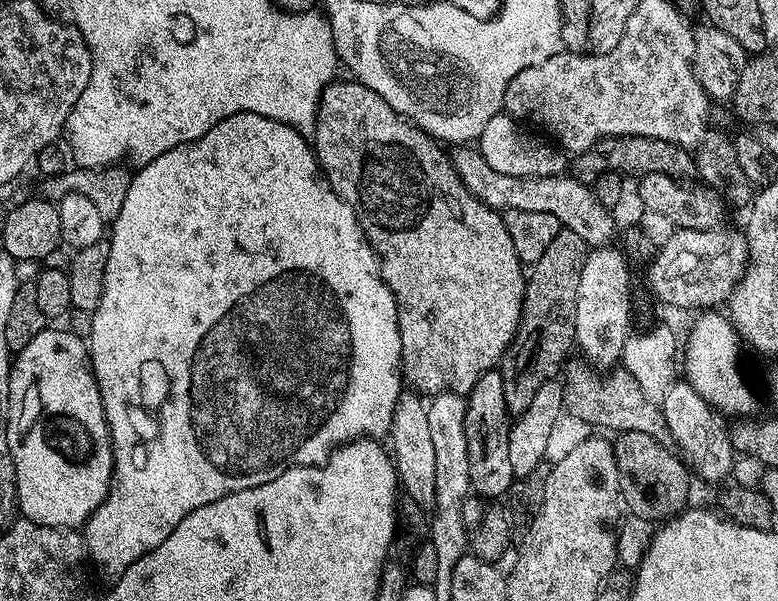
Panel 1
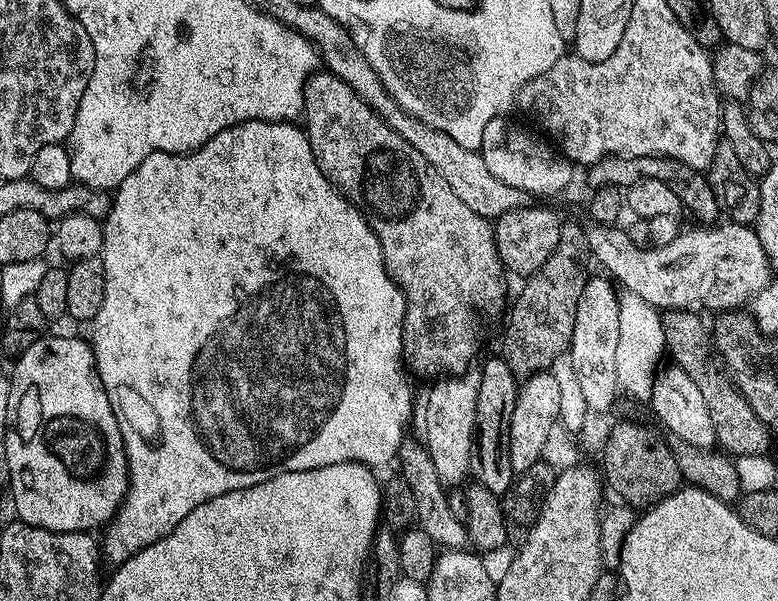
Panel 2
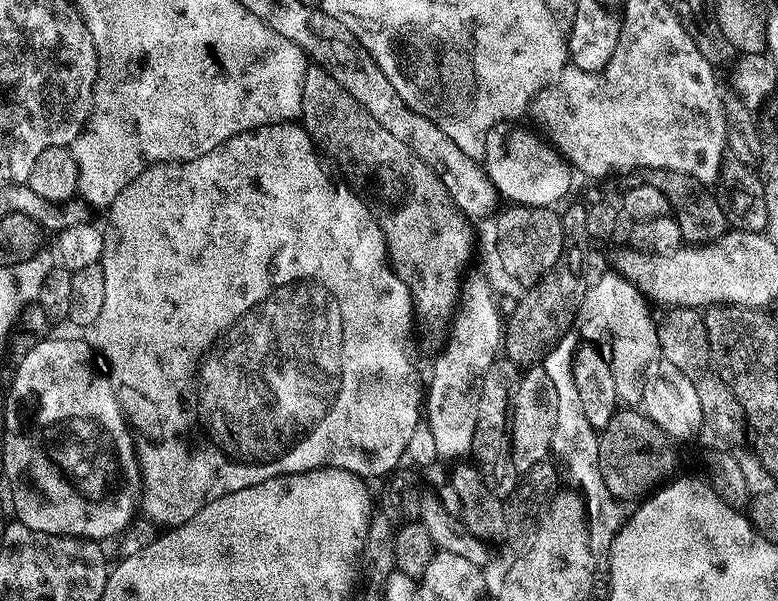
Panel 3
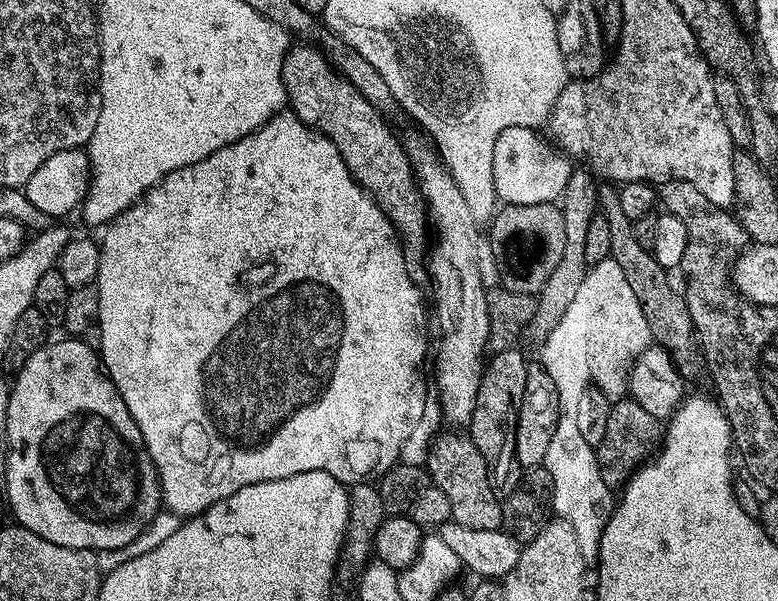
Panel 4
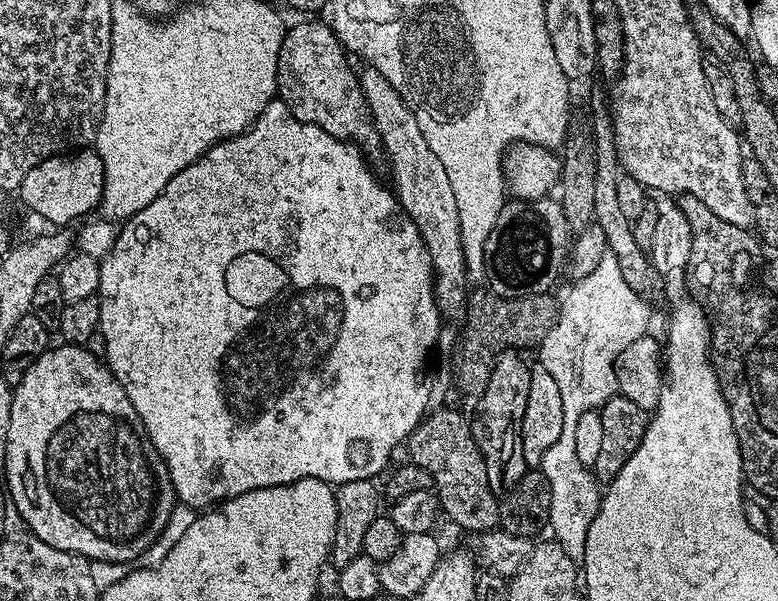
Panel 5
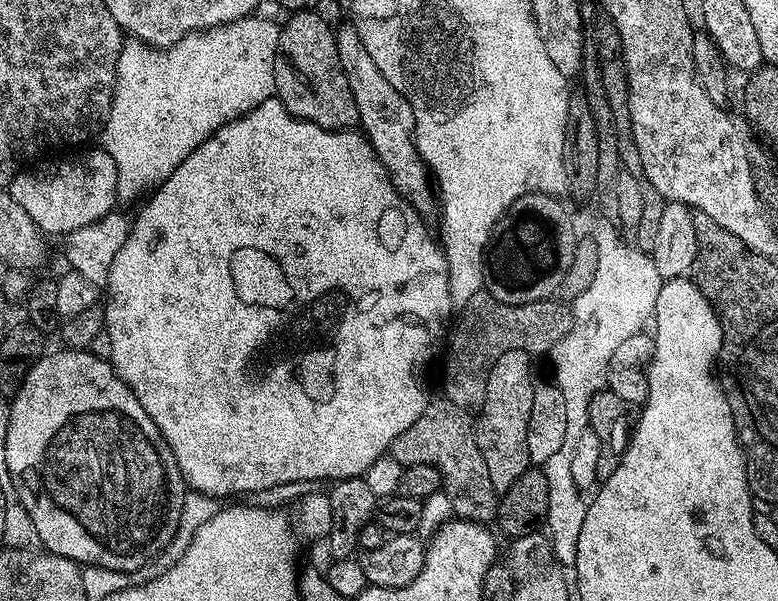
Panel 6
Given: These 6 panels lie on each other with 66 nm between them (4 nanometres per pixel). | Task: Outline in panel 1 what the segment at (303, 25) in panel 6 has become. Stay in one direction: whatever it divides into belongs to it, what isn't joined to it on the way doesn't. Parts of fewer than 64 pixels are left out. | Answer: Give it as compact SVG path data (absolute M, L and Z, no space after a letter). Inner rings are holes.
M337 79L328 85L320 95L320 108L316 111L316 130L314 133L314 151L316 163L320 171L324 173L324 179L328 185L340 195L354 210L358 222L362 226L365 238L376 251L376 261L380 264L380 273L390 286L390 290L396 299L398 310L398 334L402 342L402 354L400 355L400 367L405 381L408 380L417 393L431 398L443 392L459 392L467 394L473 386L482 378L482 374L493 371L499 365L504 351L510 346L514 334L520 325L520 315L524 305L524 288L526 285L526 268L521 264L518 254L514 250L514 242L510 238L510 230L506 230L504 217L495 208L486 206L460 181L456 173L449 153L443 152L441 145L428 133L416 127L415 124L398 115L389 104L382 99L377 92L370 90L365 84L356 83L355 79Z

